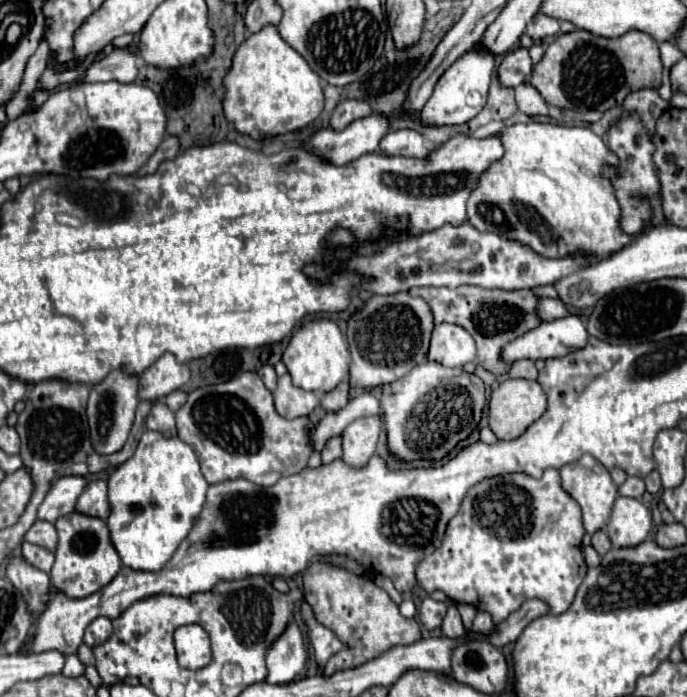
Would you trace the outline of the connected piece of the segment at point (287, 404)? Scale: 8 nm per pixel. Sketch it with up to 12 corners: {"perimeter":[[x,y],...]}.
{"perimeter":[[279,377],[277,413],[285,419],[307,417],[319,405],[317,395]]}

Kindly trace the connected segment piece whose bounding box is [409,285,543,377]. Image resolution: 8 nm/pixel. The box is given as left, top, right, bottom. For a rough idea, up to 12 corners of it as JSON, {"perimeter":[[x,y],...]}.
{"perimeter":[[411,287],[435,325],[463,327],[477,363],[505,375],[503,347],[539,327],[531,289]]}

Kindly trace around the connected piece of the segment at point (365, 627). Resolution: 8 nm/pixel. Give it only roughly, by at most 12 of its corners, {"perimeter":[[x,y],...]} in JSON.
{"perimeter":[[311,563],[303,593],[347,649],[325,675],[421,639],[371,579]]}

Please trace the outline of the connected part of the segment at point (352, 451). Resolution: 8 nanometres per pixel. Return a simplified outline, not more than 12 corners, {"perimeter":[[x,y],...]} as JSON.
{"perimeter":[[365,417],[345,427],[343,461],[365,467],[375,453],[381,419]]}

